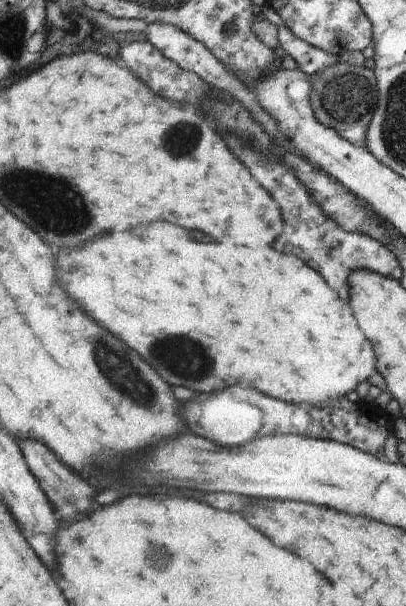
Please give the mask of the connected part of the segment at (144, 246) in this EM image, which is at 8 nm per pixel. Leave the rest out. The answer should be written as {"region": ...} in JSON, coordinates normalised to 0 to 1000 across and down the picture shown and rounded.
{"region":[[[379,368],[379,371],[350,375],[345,381],[276,384],[276,388],[241,391],[236,398],[222,398],[212,411],[202,408],[202,411],[148,414],[143,434],[148,434],[143,460],[158,470],[158,477],[172,480],[172,490],[182,490],[207,510],[217,510],[222,523],[232,523],[246,536],[256,536],[266,546],[291,553],[315,573],[340,579],[369,602],[389,609],[389,616],[399,616],[399,622],[409,622],[409,632],[429,639],[438,635],[438,639],[463,639],[488,649],[522,649],[522,645],[542,645],[547,625],[552,625],[547,639],[562,639],[562,635],[581,635],[581,622],[586,622],[586,635],[596,639],[626,639],[631,645],[670,658],[719,665],[719,668],[759,668],[764,675],[764,672],[793,672],[808,662],[852,655],[852,649],[872,645],[877,632],[906,629],[926,616],[926,583],[916,573],[921,566],[911,566],[911,559],[877,536],[857,493],[847,490],[837,493],[828,480],[808,474],[808,467],[793,464],[788,450],[768,447],[764,441],[754,441],[744,431],[734,431],[719,421],[680,417],[670,408],[606,411],[606,408],[552,408],[542,401],[488,401],[488,398],[468,398],[458,391],[458,381],[443,375],[429,375],[414,368]]]}

